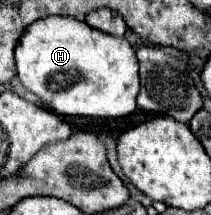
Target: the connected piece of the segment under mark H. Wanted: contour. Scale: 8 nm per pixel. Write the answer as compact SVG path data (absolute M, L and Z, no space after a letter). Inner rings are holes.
M72 17L34 21L16 45L16 67L22 85L36 93L58 115L120 119L136 111L138 59L124 37L88 27Z

